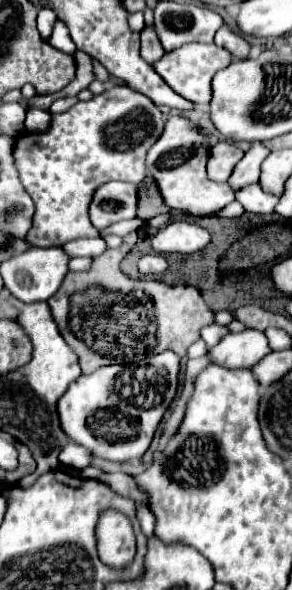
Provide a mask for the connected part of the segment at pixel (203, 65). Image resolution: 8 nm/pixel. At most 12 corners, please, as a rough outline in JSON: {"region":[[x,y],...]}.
{"region":[[216,44],[166,52],[154,70],[206,106],[214,74],[232,62]]}

